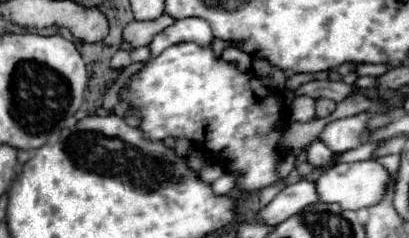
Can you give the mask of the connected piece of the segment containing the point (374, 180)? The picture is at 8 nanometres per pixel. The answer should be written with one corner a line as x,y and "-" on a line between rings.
368,159
356,163
338,163
328,171
324,171
314,185
322,203
338,203
344,209
362,209
380,201
380,195
384,195
386,189
386,181
388,181
386,169
374,159

